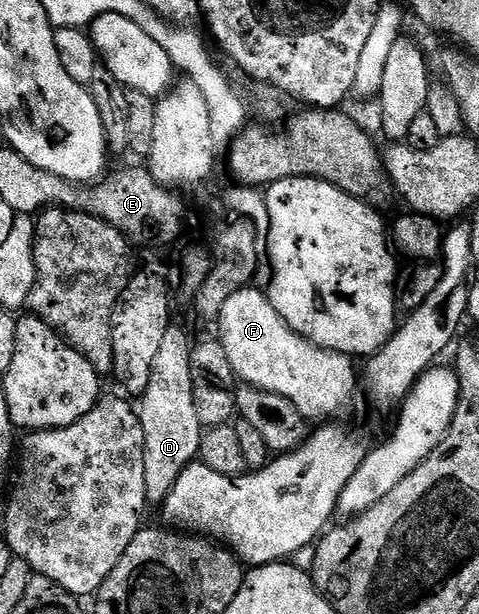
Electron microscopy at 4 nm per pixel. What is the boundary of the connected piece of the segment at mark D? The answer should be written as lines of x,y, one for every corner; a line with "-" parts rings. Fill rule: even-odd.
168,326
166,338
158,349
158,358
154,360
150,385
146,385
143,395
138,399
138,414
144,434
144,497
149,504
163,505
170,489
174,489
174,481
182,477
189,465
197,462
200,453
202,428
198,421
198,409
194,409
190,369
193,342
193,336
188,336
182,328

